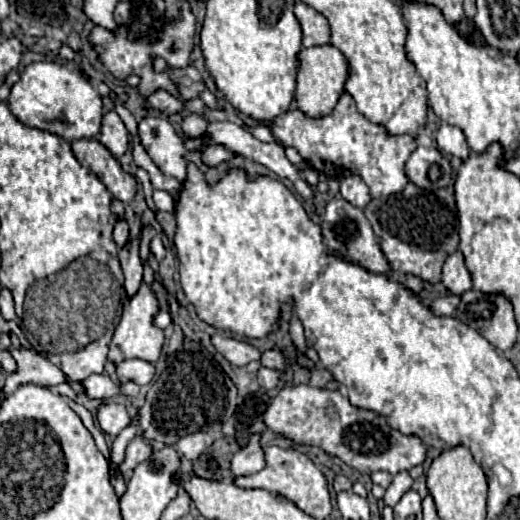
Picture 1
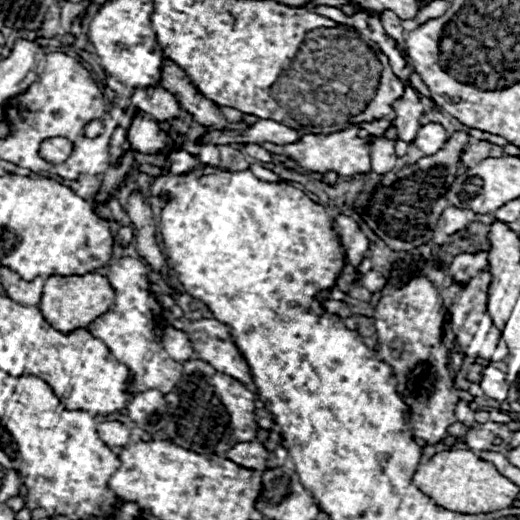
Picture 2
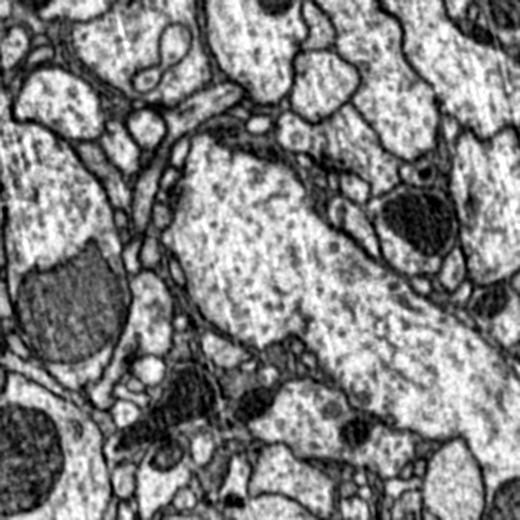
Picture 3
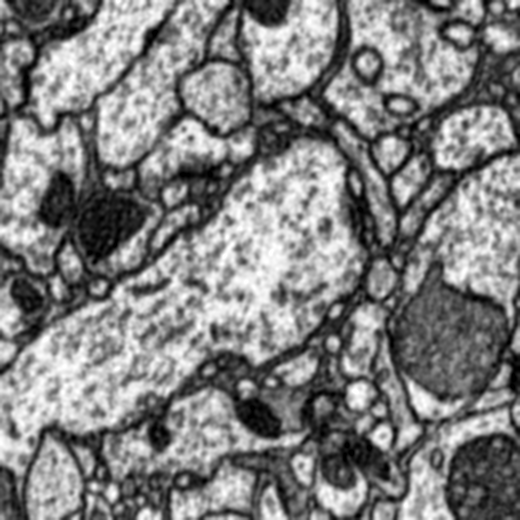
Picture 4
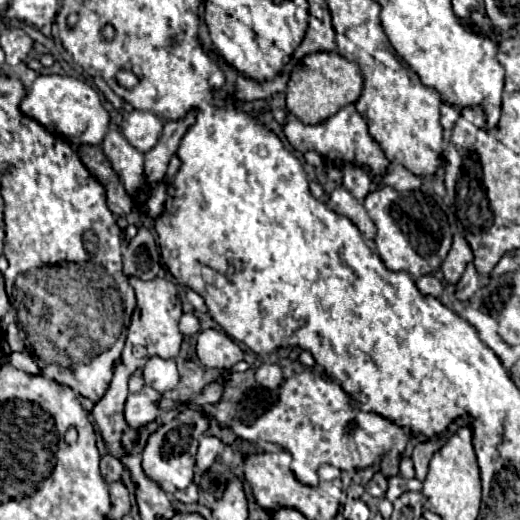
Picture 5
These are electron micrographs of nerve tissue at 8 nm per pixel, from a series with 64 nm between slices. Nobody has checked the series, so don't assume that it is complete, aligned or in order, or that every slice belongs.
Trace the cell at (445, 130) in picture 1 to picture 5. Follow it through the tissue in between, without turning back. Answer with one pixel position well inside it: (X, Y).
(450, 113)

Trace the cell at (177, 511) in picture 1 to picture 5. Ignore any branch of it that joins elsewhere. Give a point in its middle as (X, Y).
(190, 496)

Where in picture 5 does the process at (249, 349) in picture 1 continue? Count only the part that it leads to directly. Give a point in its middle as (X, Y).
(215, 350)

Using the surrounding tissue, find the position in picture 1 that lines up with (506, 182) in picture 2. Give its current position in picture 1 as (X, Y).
(153, 496)

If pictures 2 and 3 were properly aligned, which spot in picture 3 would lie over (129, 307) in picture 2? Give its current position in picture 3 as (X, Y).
(322, 137)

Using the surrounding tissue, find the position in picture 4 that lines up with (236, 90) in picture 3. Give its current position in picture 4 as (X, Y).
(301, 107)

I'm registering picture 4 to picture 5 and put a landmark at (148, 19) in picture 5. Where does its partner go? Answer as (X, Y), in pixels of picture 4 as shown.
(395, 44)

